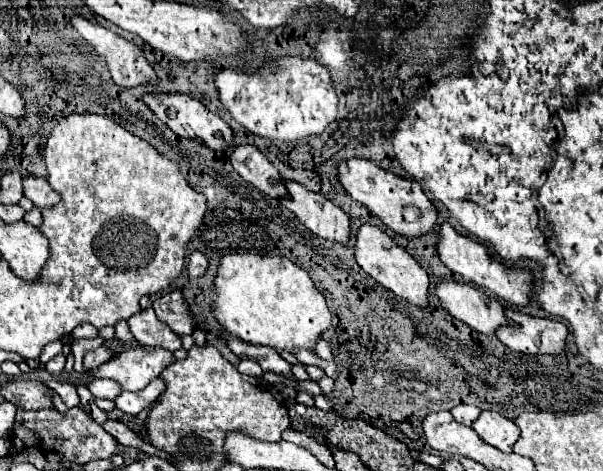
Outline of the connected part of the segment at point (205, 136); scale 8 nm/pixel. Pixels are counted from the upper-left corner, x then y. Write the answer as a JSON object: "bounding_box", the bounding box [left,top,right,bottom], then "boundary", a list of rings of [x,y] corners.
{"bounding_box":[142,93,232,151],"boundary":[[[144,93],[142,99],[152,109],[152,113],[180,137],[190,137],[198,143],[204,143],[206,147],[210,147],[214,151],[224,151],[232,143],[230,125],[224,119],[220,119],[218,115],[210,113],[198,99],[194,99],[190,95],[184,95],[184,93]]]}

